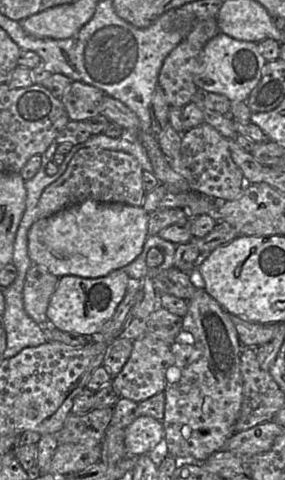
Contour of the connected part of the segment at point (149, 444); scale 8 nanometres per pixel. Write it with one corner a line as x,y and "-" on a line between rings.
139,416
125,428
128,455
154,455
164,447
165,429
162,421
151,416

